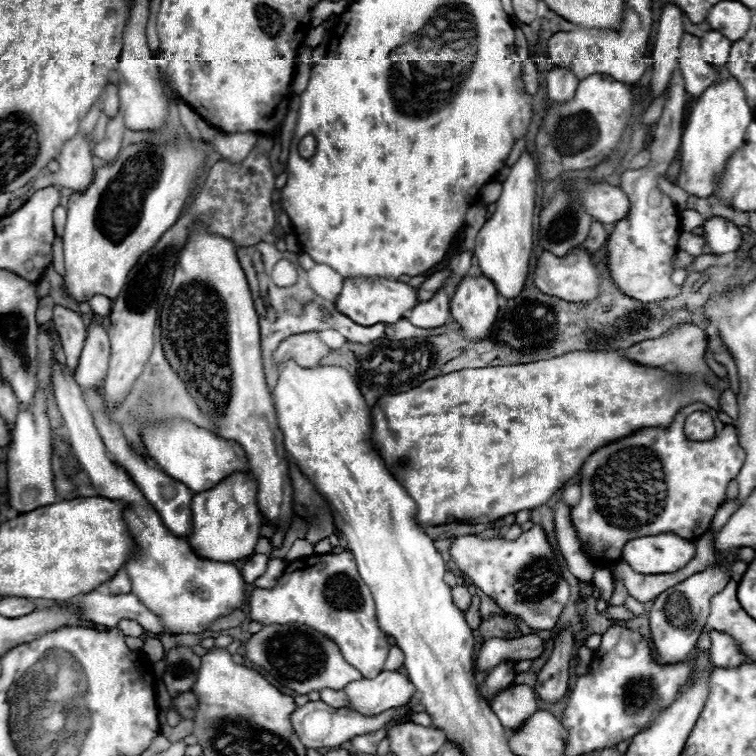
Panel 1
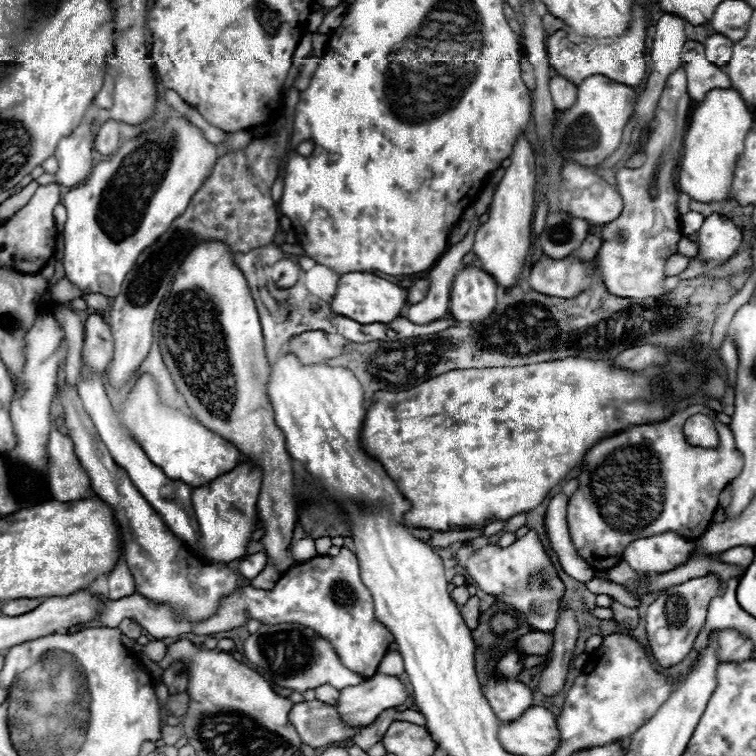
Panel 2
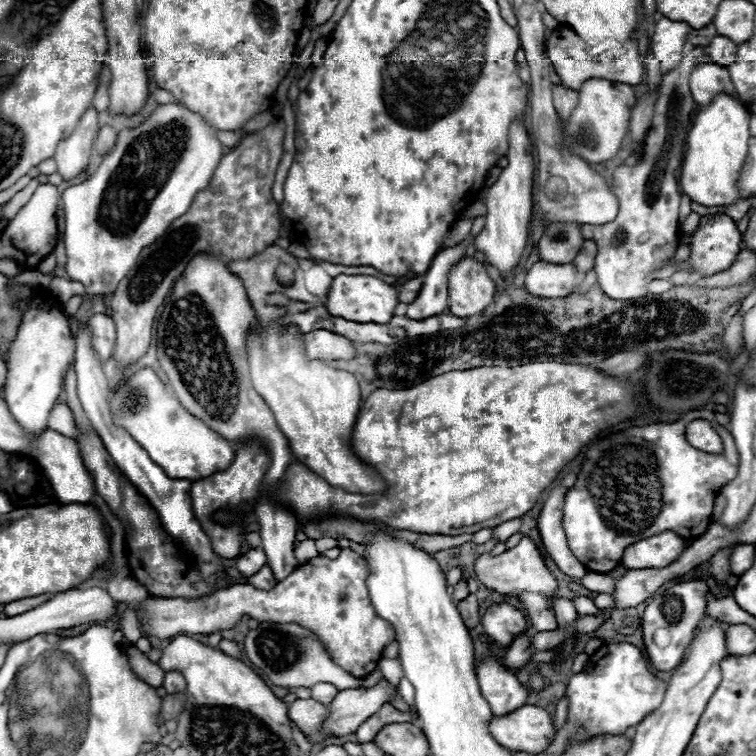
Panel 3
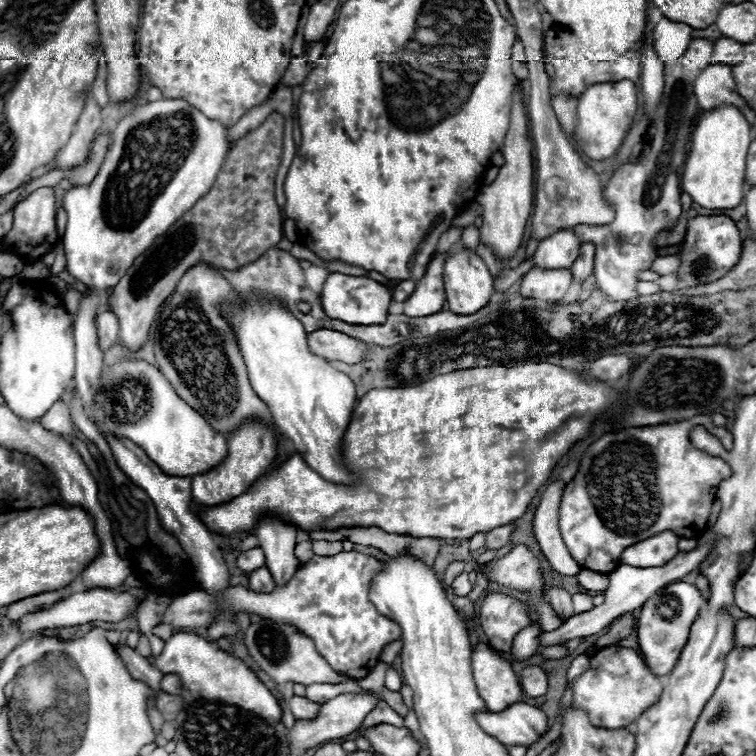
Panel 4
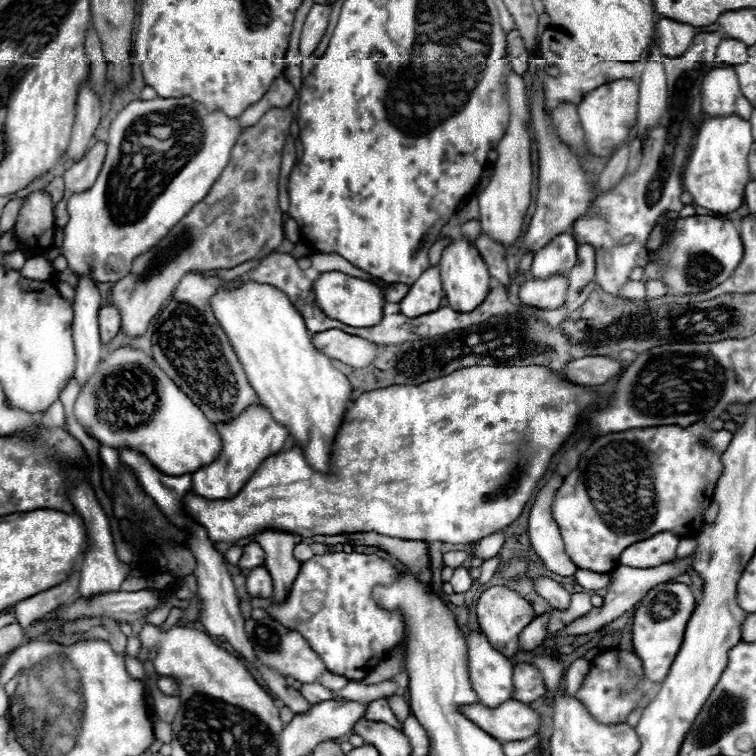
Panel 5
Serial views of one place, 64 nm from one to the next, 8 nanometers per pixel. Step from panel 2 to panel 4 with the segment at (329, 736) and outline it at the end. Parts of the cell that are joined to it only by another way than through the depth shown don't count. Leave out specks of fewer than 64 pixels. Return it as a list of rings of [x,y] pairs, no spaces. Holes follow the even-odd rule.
[[[292,696],[288,700],[288,708],[290,712],[294,714],[294,718],[298,720],[308,720],[308,718],[314,718],[318,714],[318,708],[320,704],[308,700],[308,698],[302,698],[302,696]]]

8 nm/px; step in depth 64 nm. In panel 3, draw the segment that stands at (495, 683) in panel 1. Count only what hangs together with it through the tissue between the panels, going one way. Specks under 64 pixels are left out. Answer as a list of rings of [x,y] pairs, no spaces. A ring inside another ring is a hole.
[[[532,632],[518,634],[518,636],[514,638],[514,642],[512,642],[512,646],[508,648],[508,652],[506,652],[506,656],[504,656],[504,664],[506,664],[510,670],[524,666],[524,664],[532,658],[534,648],[530,646],[530,636],[532,636]]]

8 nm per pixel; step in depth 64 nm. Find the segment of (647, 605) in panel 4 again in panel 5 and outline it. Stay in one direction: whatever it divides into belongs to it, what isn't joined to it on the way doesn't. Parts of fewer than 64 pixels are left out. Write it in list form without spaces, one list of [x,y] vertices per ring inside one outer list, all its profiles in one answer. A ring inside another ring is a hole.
[[[680,582],[658,584],[638,604],[634,612],[634,624],[632,624],[632,652],[640,658],[646,680],[662,682],[666,678],[672,666],[672,660],[676,658],[676,652],[680,650],[684,628],[694,606],[696,606],[696,598],[690,586]]]

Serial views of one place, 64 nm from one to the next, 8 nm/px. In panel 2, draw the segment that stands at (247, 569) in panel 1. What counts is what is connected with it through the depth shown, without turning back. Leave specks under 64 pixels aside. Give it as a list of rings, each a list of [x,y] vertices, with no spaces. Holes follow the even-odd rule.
[[[264,552],[248,554],[248,556],[244,556],[244,558],[240,560],[238,572],[240,572],[244,578],[252,580],[252,578],[256,578],[256,576],[264,570],[264,566],[266,566],[266,564],[268,564],[268,556],[266,556]]]

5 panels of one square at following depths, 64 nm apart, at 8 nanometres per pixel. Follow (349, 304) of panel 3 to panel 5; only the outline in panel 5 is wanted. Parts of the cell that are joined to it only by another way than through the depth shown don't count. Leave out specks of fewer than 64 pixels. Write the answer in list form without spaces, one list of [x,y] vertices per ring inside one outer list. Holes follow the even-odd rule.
[[[322,272],[312,286],[312,292],[318,308],[326,316],[332,316],[334,320],[340,320],[342,324],[348,324],[352,328],[366,328],[366,326],[378,324],[382,318],[384,294],[376,284],[368,280],[354,278],[344,272]]]

